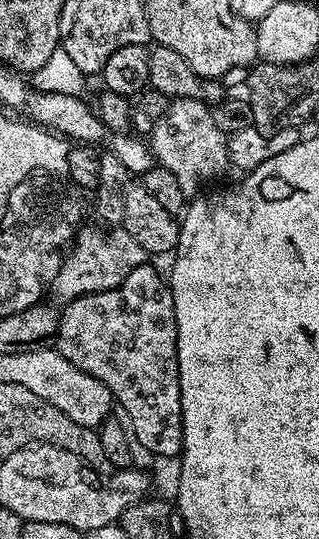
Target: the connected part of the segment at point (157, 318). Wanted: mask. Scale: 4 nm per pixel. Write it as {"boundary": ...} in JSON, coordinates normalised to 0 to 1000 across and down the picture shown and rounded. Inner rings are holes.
{"boundary":[[[451,492],[417,499],[376,532],[301,547],[257,547],[194,571],[185,586],[179,649],[241,685],[304,699],[342,722],[351,742],[386,753],[408,805],[473,844],[545,853],[574,835],[574,768],[555,670],[555,596],[536,527],[492,497]]]}

